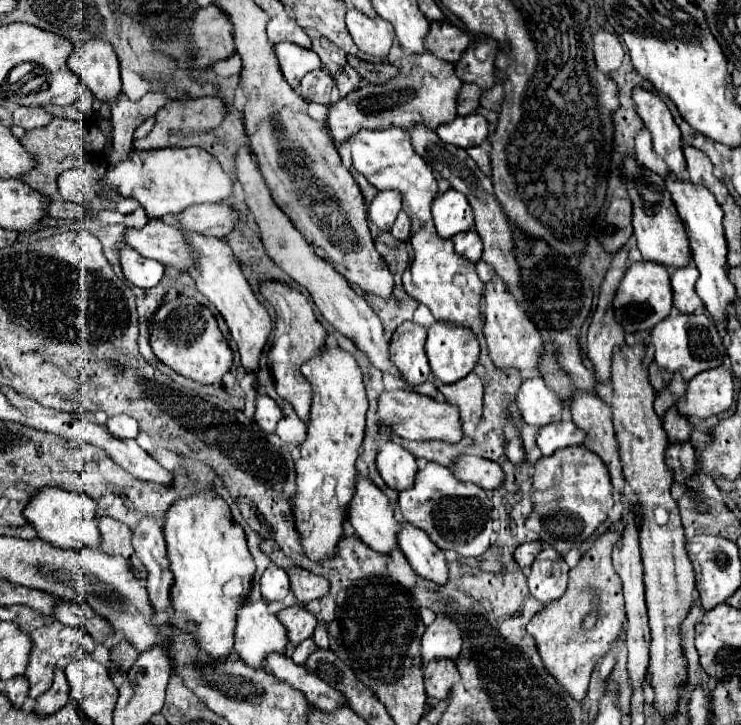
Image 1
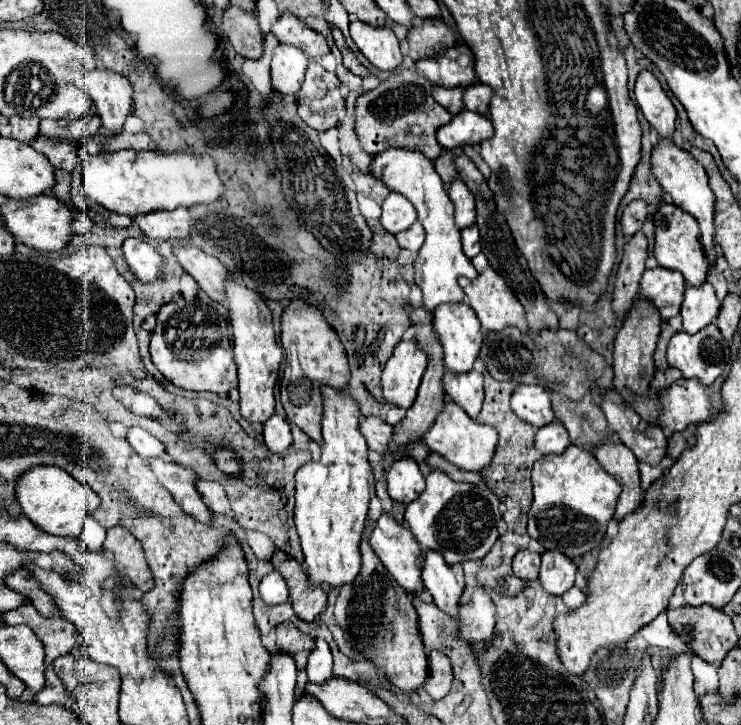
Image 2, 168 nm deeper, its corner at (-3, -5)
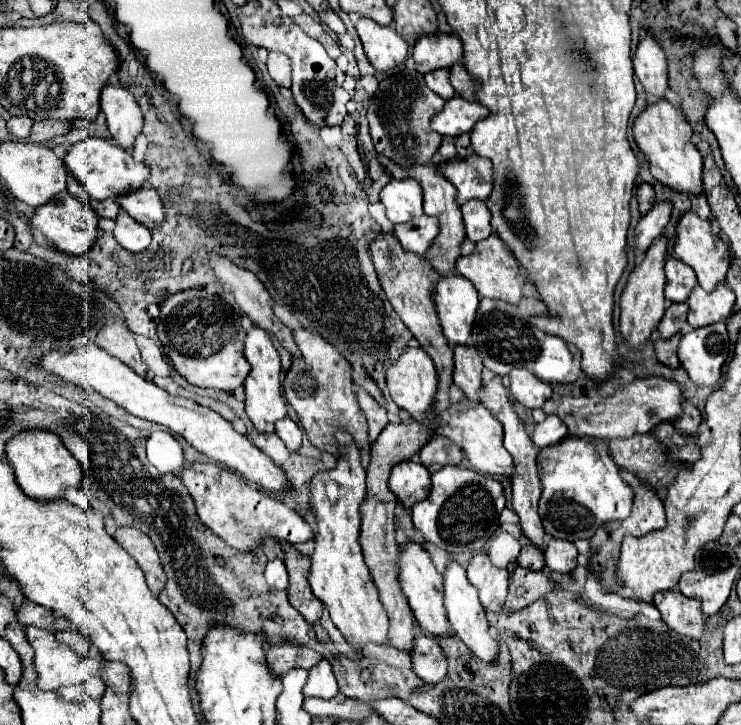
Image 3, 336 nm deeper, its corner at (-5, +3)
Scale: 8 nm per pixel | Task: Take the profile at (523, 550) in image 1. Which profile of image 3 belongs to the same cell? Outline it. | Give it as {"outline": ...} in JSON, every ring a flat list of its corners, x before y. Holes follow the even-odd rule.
{"outline":[[527,544,527,546,521,548,521,552,517,556,517,562,519,562,519,566,529,568,529,570,541,570,545,566,543,554,537,548,533,548,533,544]]}

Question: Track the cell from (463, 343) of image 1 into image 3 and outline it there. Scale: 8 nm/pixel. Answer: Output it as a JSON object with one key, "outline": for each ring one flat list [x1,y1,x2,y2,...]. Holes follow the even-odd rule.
{"outline":[[459,274,443,276,433,288,433,304,449,344,467,344,479,306,475,286]]}

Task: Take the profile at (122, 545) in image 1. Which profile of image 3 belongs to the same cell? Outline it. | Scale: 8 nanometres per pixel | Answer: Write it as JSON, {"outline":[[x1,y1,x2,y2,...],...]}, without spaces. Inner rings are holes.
{"outline":[[129,526,119,528,113,538,139,564,139,568,145,574,145,580,147,580,149,590,153,592,153,596,157,596,165,588,167,576,163,572,161,560,157,556,157,550,155,550,151,538,147,534,143,534,143,532,137,532,137,528,129,528]]}

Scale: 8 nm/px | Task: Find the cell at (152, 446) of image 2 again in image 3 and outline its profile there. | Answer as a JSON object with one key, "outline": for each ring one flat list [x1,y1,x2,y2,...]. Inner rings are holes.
{"outline":[[157,430,147,438,147,460,159,472,173,472,173,474,181,472,185,464,179,440,167,430]]}

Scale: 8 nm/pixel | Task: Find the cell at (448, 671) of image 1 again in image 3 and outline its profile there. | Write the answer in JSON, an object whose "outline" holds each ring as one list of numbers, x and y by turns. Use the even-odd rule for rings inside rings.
{"outline":[[415,636,411,648,411,660,413,660,413,670,427,684,437,684,437,680,445,678,447,660,435,638]]}

